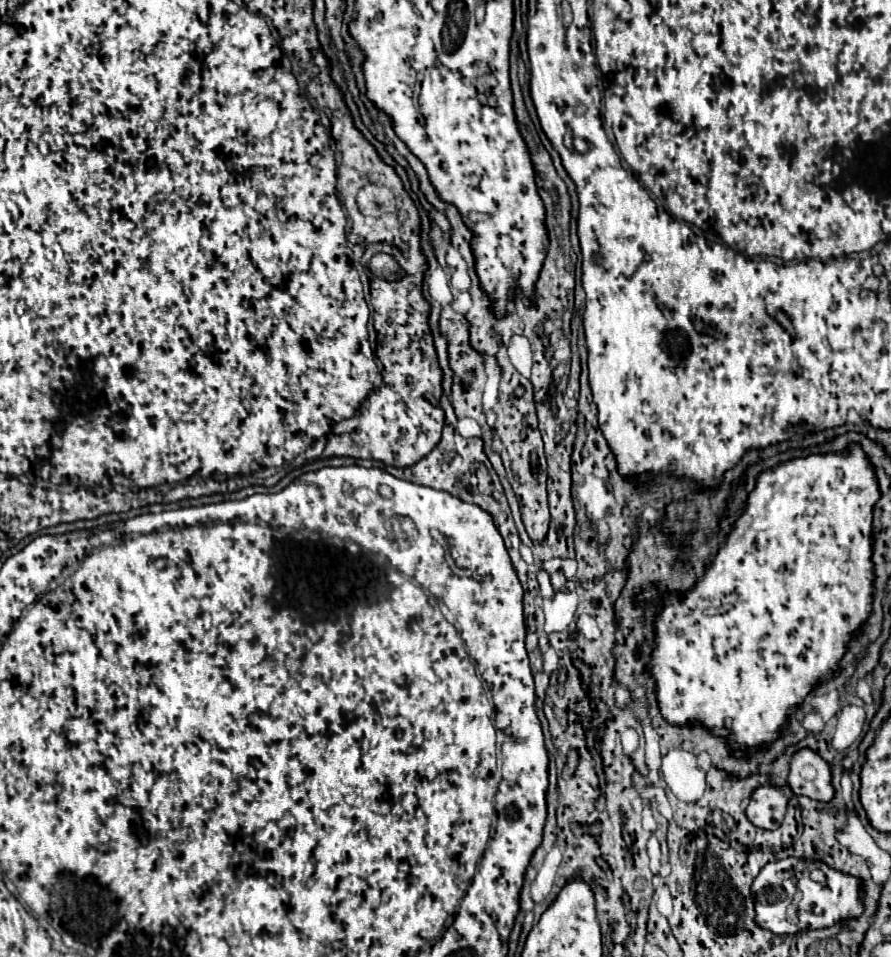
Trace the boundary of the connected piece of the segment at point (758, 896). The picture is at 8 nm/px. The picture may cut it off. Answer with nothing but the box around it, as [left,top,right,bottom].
[751,857,863,935]

